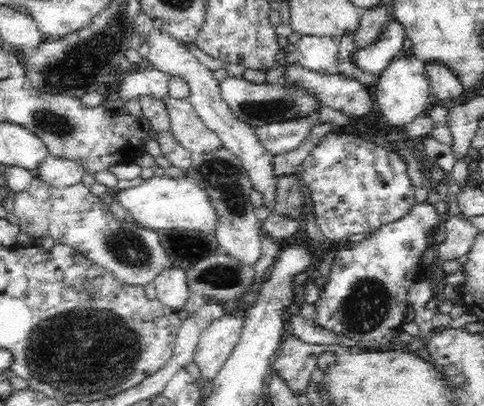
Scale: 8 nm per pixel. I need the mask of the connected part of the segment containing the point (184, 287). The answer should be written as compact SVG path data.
M173 268L162 273L153 281L156 289L157 300L170 311L176 313L184 310L184 305L190 297L187 273L182 269Z

